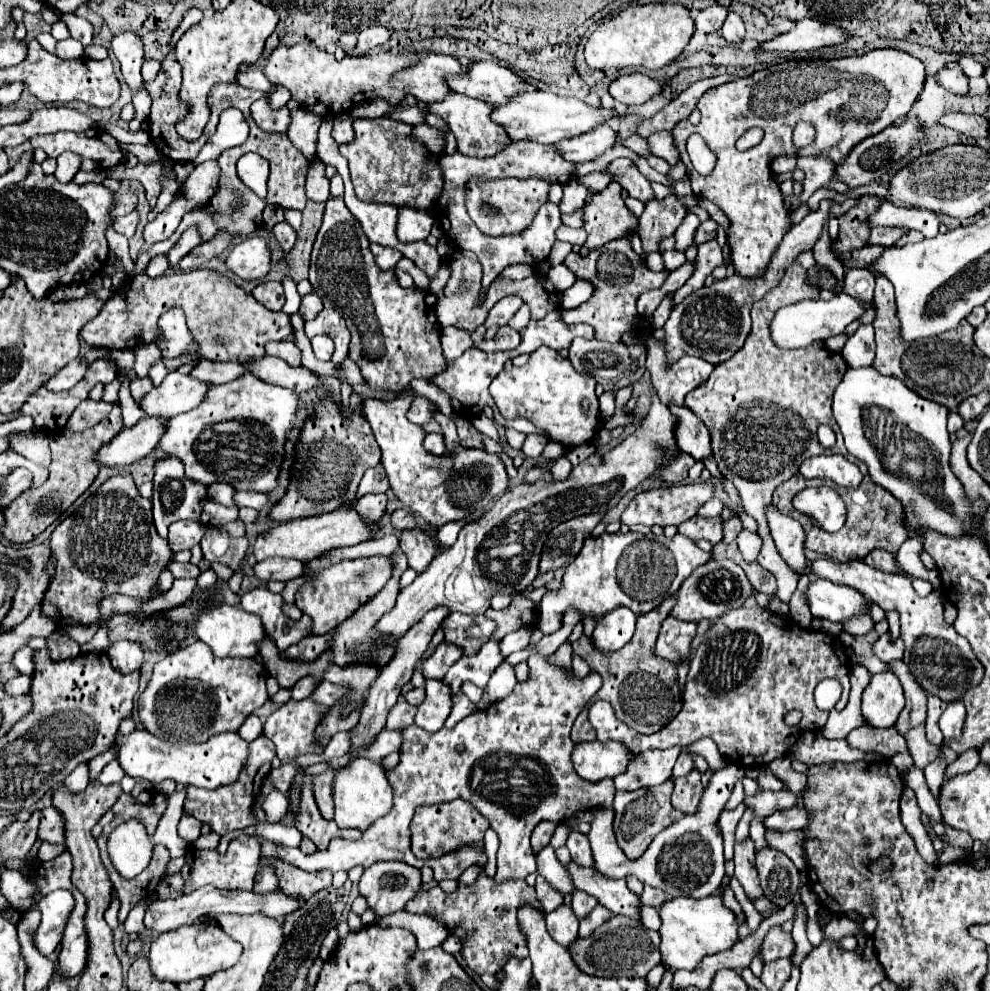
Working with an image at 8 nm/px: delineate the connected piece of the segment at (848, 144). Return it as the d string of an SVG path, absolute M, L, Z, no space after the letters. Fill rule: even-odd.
M874 49L860 57L836 59L836 67L834 67L834 61L824 61L824 59L784 61L784 63L772 65L768 69L756 71L750 77L736 79L726 85L708 89L702 95L702 99L698 101L698 111L702 113L700 125L692 127L688 121L680 121L672 133L674 133L674 143L680 151L680 159L688 167L688 177L690 177L694 195L698 199L708 199L708 201L716 203L732 223L728 243L732 247L732 263L734 263L736 273L740 273L744 277L762 275L768 261L772 259L772 253L776 251L778 243L782 241L784 233L792 227L790 213L784 207L780 187L770 179L772 159L776 159L780 155L794 155L794 157L826 155L834 163L840 163L856 143L890 127L898 117L908 115L908 111L912 109L914 101L918 99L922 87L924 87L924 65L920 59L916 59L904 51L896 51L896 49ZM800 119L810 121L816 129L814 143L804 149L794 147L794 143L792 143L792 129L794 129L796 121L800 121ZM752 127L760 127L764 131L764 139L760 145L742 153L734 147L734 143L742 133L746 133ZM692 133L698 133L706 141L706 145L718 155L718 163L716 163L714 171L706 177L698 175L694 171L694 167L688 159L688 153L686 153L686 139Z

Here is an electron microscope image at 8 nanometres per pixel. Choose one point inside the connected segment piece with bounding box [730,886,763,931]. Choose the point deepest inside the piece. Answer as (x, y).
(753, 918)

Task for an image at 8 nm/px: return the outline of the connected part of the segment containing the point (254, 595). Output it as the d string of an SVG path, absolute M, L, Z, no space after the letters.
M258 587L242 595L240 603L244 611L260 615L268 637L276 643L280 653L312 633L312 621L308 621L306 615L300 621L288 619L282 613L282 595L270 593L266 587Z

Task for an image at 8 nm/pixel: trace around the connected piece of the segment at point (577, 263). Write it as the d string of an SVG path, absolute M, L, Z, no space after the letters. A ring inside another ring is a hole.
M628 239L610 241L610 243L602 245L600 249L590 251L586 257L580 257L578 253L572 251L564 259L564 265L568 269L572 269L578 277L592 281L596 285L596 291L594 291L590 301L582 303L576 309L560 309L562 319L566 323L588 323L588 325L592 325L594 327L594 337L600 339L600 341L608 341L608 343L618 343L620 337L626 331L630 331L630 323L636 317L638 295L644 293L644 291L662 287L662 283L668 277L668 271L662 271L662 273L650 271L646 267L644 259L638 253L634 253Z

